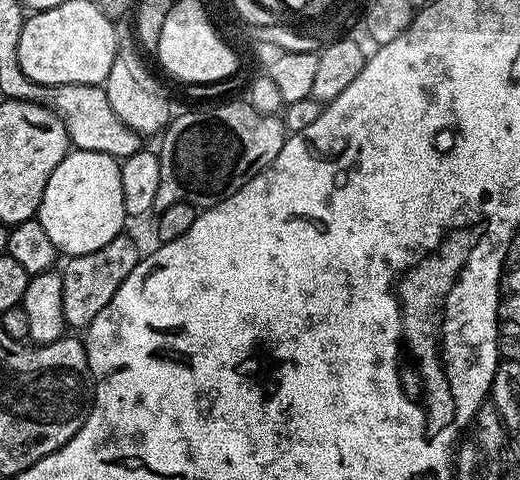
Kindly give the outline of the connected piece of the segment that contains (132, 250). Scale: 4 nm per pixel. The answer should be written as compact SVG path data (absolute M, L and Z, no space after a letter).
M120 235L109 239L105 247L97 247L97 251L89 251L89 255L67 257L63 269L61 265L61 307L65 307L65 323L72 330L86 331L93 323L93 319L97 319L97 314L109 304L109 299L117 295L117 287L121 287L121 283L129 279L129 271L137 267L141 250L138 243L127 236Z

